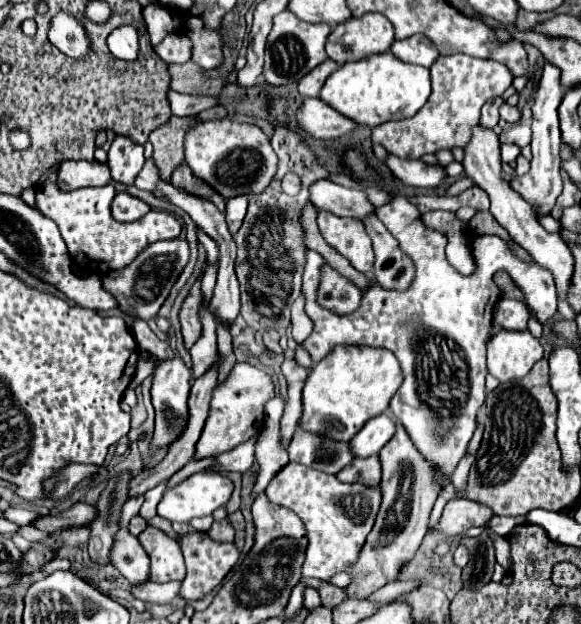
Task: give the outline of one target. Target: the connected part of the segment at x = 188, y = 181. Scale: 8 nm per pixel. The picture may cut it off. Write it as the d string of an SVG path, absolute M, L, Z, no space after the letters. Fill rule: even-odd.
M187 164L185 166L179 166L173 172L171 184L177 186L179 190L187 192L187 194L193 194L193 196L211 200L221 212L225 212L225 198L221 198L219 194L213 194L213 190L209 190L209 186L205 186L205 182L197 182L197 178L193 178L193 174L191 174L191 170L189 170Z

